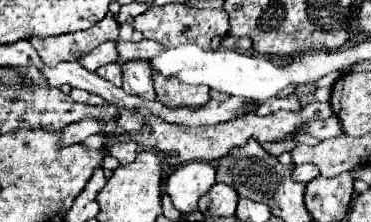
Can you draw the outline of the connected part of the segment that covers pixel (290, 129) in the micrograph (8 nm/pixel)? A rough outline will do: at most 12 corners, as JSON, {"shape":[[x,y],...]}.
{"shape":[[329,103],[267,117],[247,113],[209,127],[183,127],[125,111],[117,125],[169,165],[217,161],[249,139],[295,137]]}

